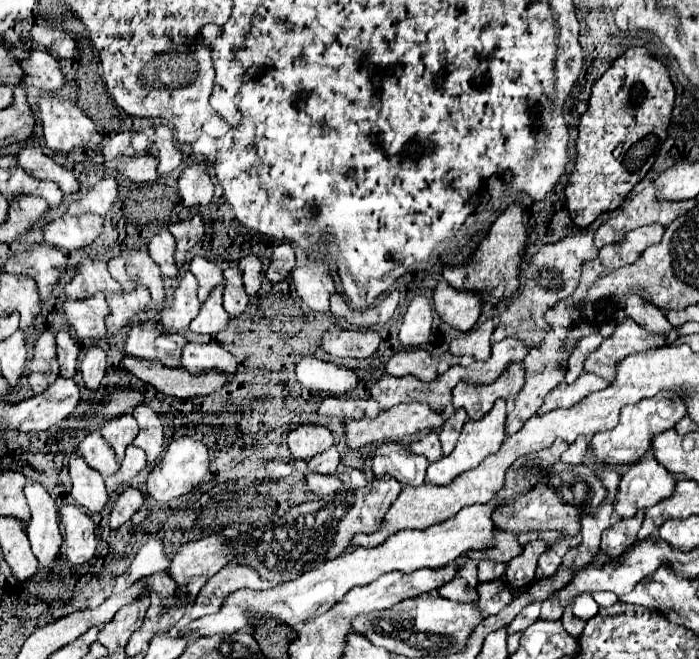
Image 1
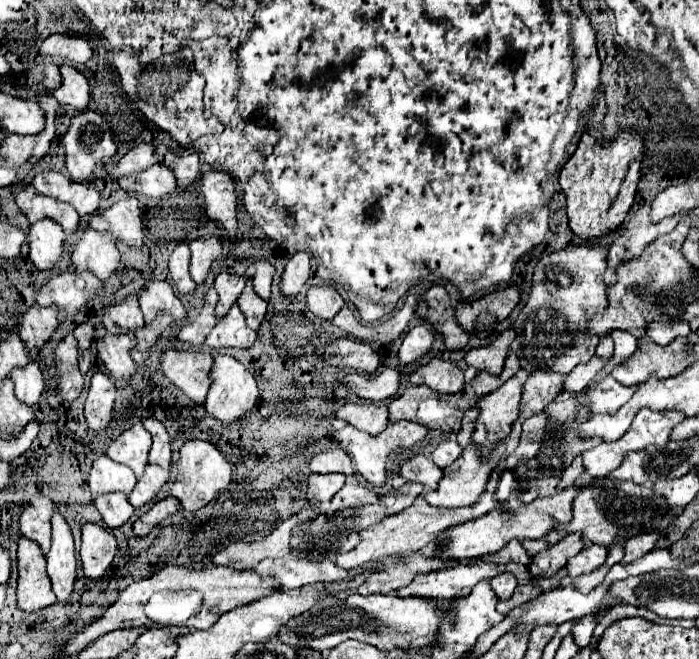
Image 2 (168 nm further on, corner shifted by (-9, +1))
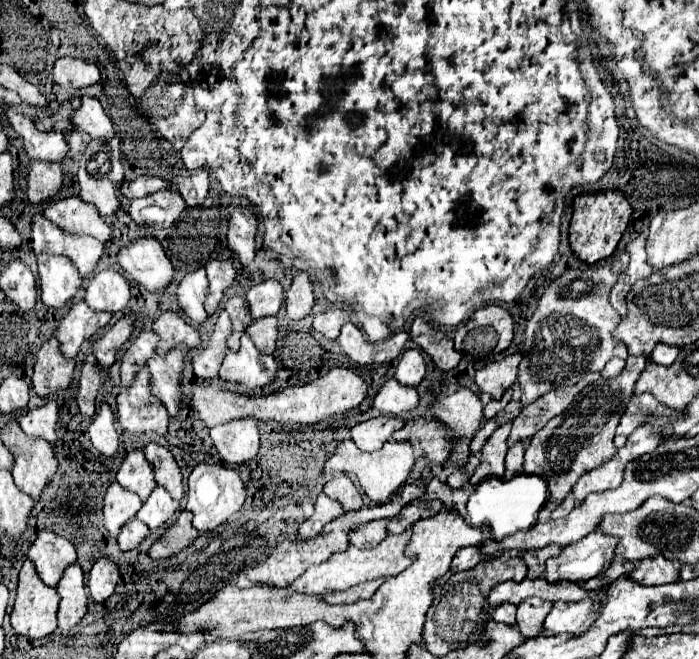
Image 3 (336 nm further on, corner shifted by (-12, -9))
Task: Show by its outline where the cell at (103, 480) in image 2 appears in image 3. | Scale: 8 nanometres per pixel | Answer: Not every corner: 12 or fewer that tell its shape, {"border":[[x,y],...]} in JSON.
{"border":[[112,482],[102,508],[106,530],[116,536],[142,500]]}

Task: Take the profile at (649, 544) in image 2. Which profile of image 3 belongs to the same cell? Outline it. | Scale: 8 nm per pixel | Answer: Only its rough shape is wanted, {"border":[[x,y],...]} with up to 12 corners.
{"border":[[642,558],[628,576],[644,586],[678,580],[680,562]]}

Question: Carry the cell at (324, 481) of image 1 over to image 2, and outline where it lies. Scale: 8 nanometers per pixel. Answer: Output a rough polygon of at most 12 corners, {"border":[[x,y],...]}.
{"border":[[347,482],[331,500],[333,512],[375,504],[377,494]]}

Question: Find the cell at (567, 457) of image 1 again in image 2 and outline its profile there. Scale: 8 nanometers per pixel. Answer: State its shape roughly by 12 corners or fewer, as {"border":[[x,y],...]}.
{"border":[[581,456],[565,470],[559,490],[569,488],[583,474]]}

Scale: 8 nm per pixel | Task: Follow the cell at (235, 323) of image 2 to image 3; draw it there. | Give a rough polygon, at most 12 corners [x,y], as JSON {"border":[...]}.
{"border":[[244,332],[228,350],[220,378],[248,390],[276,378],[274,356],[256,350]]}

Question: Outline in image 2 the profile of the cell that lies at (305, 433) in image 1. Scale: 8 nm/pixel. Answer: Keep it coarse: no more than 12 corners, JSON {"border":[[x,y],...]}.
{"border":[[337,444],[311,460],[315,474],[355,474],[351,458]]}

